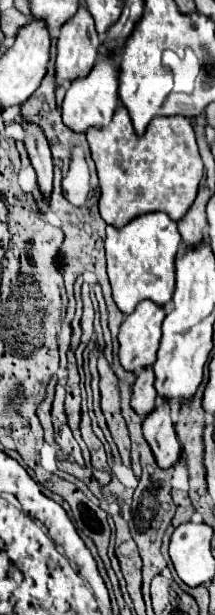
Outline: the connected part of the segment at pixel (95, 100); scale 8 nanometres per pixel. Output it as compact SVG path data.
M98 55L96 67L88 73L88 79L80 79L80 83L72 83L66 91L62 103L62 119L68 129L74 133L86 133L90 127L104 129L112 121L112 115L118 107L118 71L116 71L116 57L112 55Z

